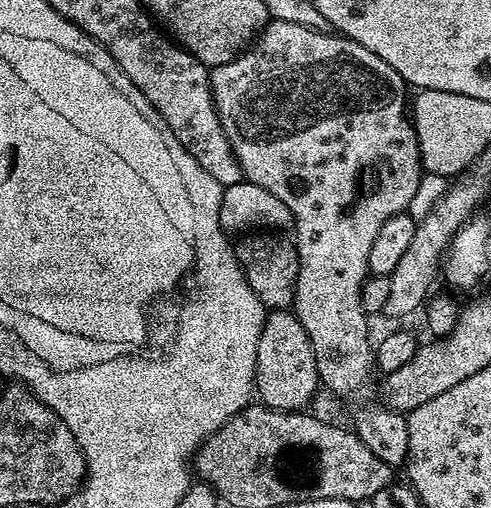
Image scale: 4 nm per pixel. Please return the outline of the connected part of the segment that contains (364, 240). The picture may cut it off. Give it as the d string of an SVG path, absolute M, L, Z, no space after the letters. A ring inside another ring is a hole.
M269 20L260 36L238 54L230 63L222 63L217 69L211 70L212 98L218 111L218 119L222 123L222 131L226 131L226 139L238 159L240 169L244 173L244 180L258 184L270 191L276 198L282 199L293 215L292 225L296 229L294 244L298 251L298 279L296 280L296 300L294 312L296 318L306 327L306 335L312 344L316 356L316 370L320 376L320 385L330 392L344 397L347 393L356 393L368 385L368 380L374 374L374 341L368 338L369 314L362 307L362 287L368 280L368 260L370 247L374 247L374 239L378 239L378 231L382 231L382 223L394 215L405 212L408 204L417 190L422 174L420 164L420 144L416 138L416 129L412 125L410 116L410 89L386 63L386 59L378 59L374 51L362 47L349 37L337 35L332 31L321 31L302 27L298 23L284 23Z

